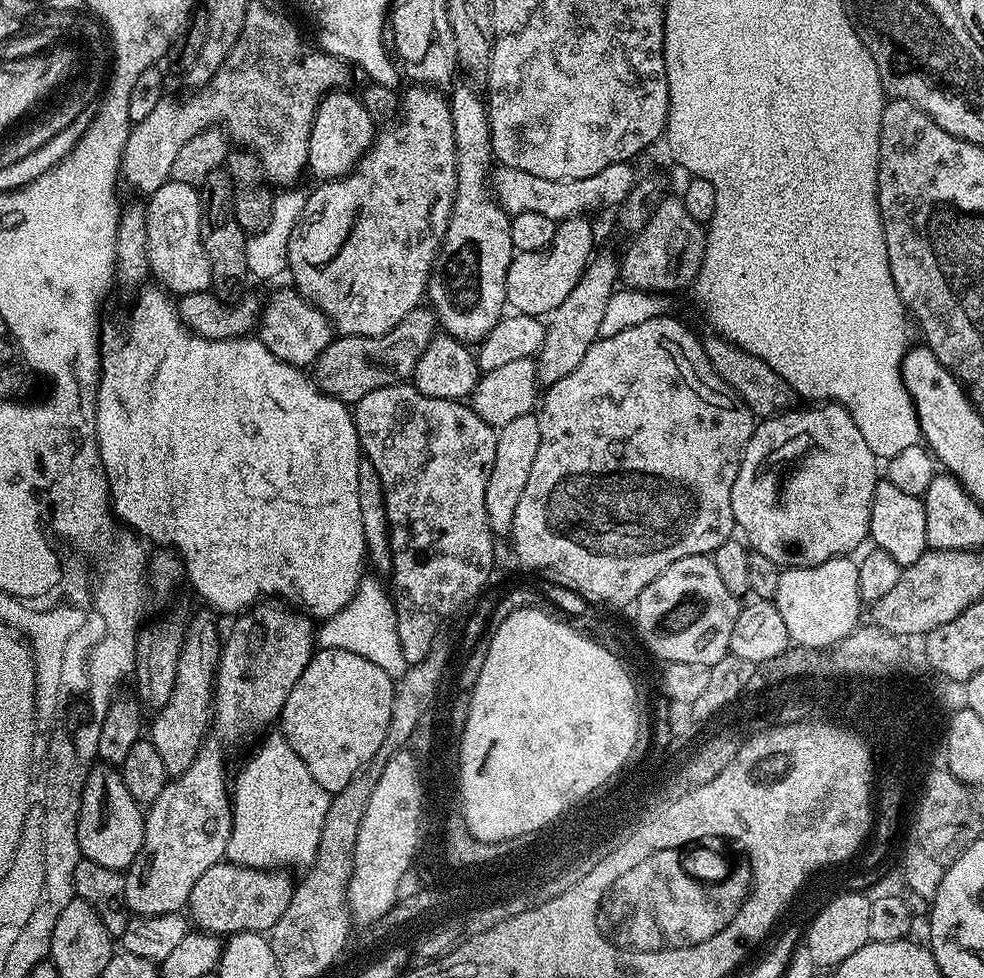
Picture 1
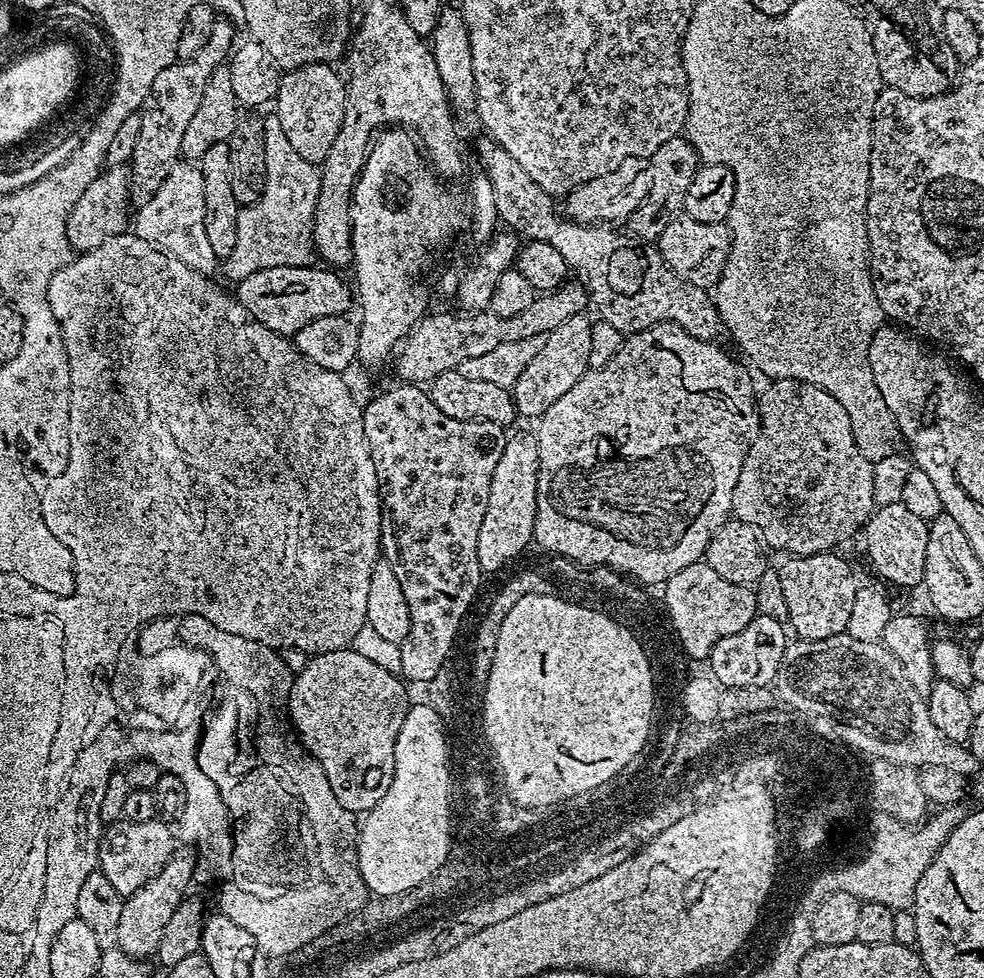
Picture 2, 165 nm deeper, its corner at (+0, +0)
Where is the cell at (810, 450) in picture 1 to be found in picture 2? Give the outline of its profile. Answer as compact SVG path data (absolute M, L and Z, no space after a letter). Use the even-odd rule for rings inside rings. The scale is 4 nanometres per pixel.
M776 378L765 392L761 391L758 396L758 431L752 437L748 445L748 453L742 462L742 470L738 474L738 484L734 486L734 498L732 499L732 516L742 522L750 522L750 526L758 526L764 541L768 543L769 549L780 552L788 552L792 556L813 556L819 552L830 552L839 549L843 540L848 540L852 535L859 533L874 511L874 470L873 461L862 454L858 442L854 438L854 430L850 426L850 414L846 414L846 406L834 398L825 388L819 388L817 384L811 384L805 380L786 380Z

